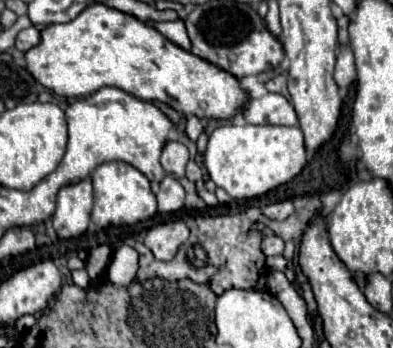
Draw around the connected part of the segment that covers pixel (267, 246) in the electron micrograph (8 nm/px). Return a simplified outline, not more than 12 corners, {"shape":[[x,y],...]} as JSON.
{"shape":[[264,236],[260,250],[264,256],[278,256],[284,252],[284,240]]}

